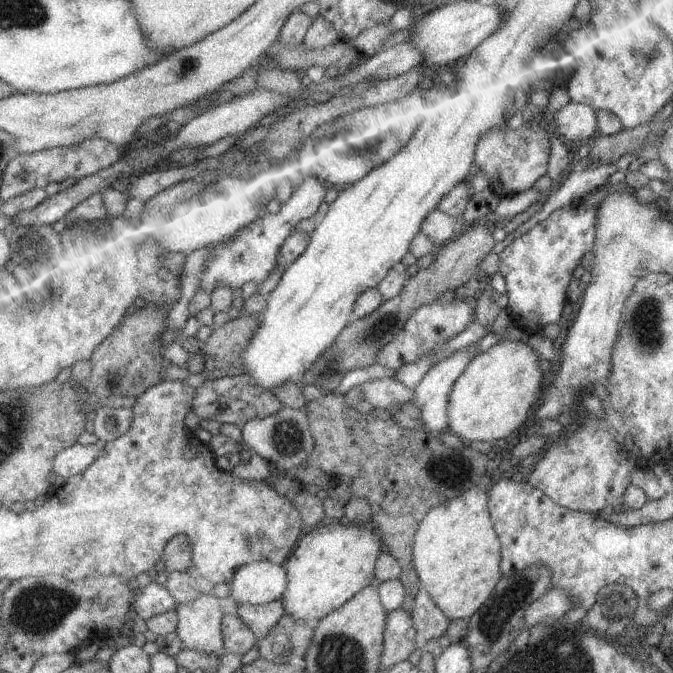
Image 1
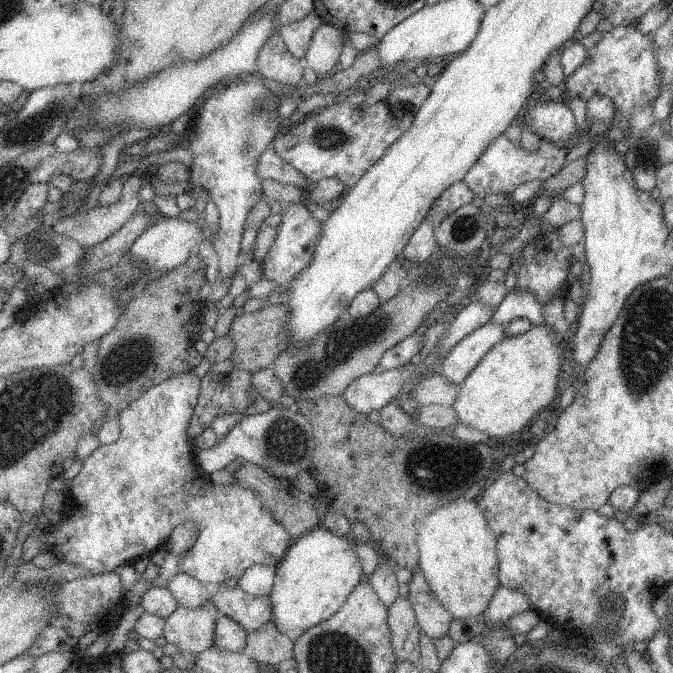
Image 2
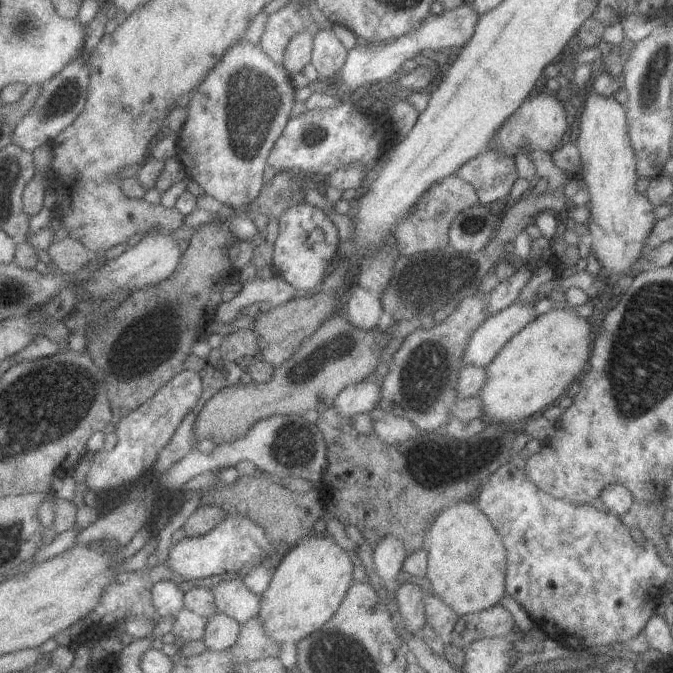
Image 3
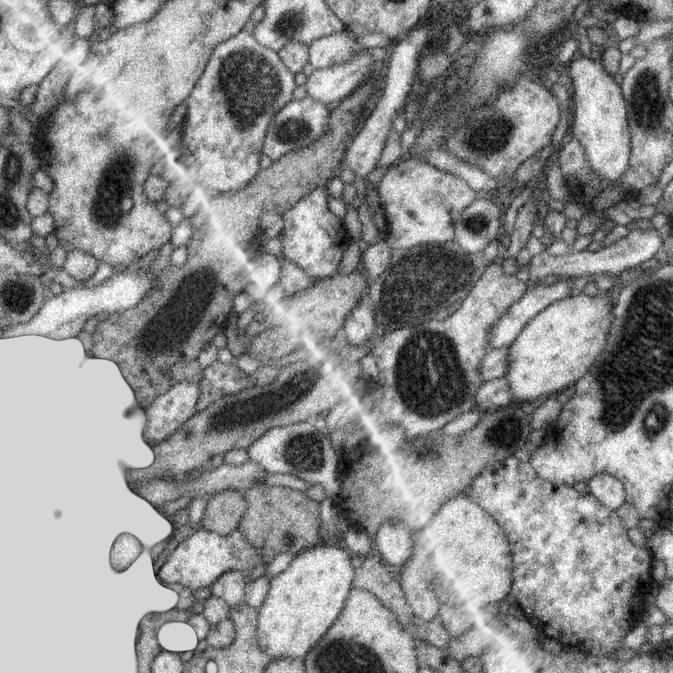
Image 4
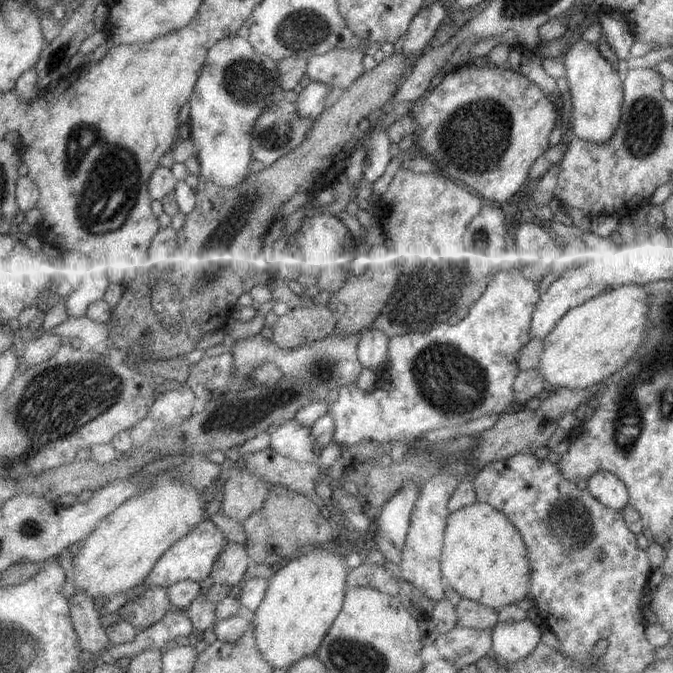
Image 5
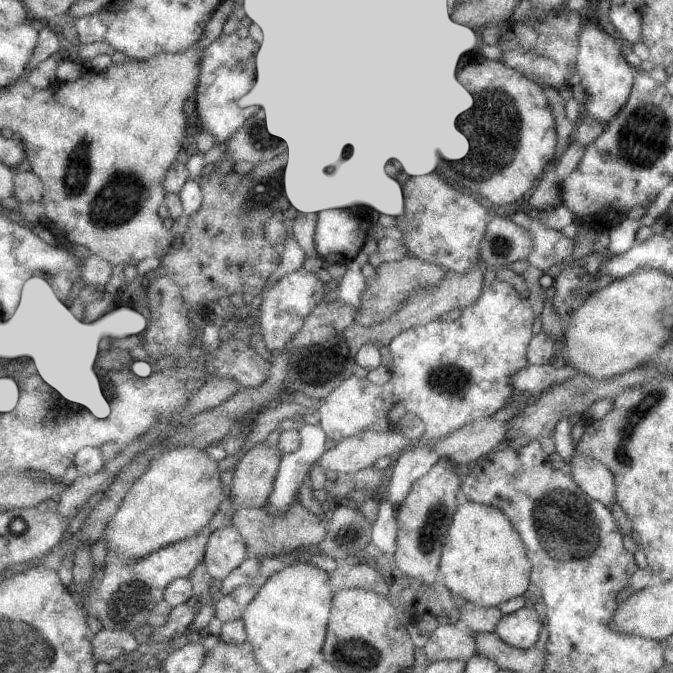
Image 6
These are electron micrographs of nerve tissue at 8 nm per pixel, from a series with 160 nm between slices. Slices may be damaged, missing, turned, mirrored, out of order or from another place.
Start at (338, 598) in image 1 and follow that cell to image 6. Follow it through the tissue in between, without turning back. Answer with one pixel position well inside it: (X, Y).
(285, 625)

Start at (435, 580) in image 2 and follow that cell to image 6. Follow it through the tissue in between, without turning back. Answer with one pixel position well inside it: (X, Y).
(483, 562)

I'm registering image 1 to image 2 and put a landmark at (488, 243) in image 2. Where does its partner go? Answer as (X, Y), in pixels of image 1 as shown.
(492, 241)

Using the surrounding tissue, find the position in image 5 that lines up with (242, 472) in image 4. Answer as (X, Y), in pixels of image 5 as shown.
(244, 467)

